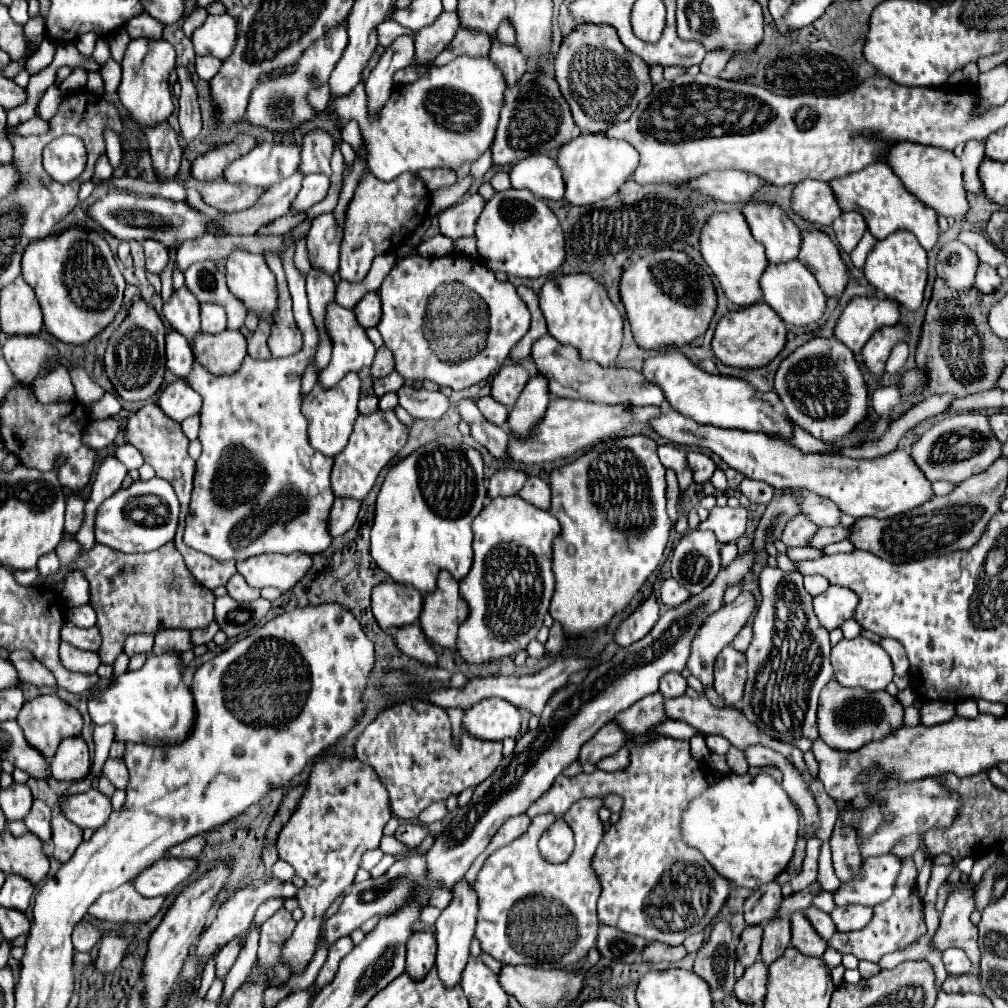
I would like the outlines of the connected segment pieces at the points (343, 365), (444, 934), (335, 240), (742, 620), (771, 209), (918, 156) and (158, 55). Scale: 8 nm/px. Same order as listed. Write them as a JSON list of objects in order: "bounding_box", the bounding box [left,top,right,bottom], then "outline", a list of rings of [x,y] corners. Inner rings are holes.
[{"bounding_box":[319,302,375,386],"outline":[[[331,302],[325,310],[325,334],[329,336],[331,344],[333,344],[333,356],[329,366],[319,372],[319,382],[325,386],[335,386],[347,372],[359,372],[363,368],[369,368],[375,356],[375,346],[371,344],[371,340],[365,334],[365,328],[361,328],[353,316],[351,310],[341,308],[337,302]]]},{"bounding_box":[437,880,477,988],"outline":[[[461,880],[461,884],[457,884],[457,888],[453,888],[453,902],[441,912],[439,920],[437,920],[437,974],[443,982],[445,988],[455,988],[461,984],[461,974],[465,970],[467,958],[469,958],[469,944],[473,940],[475,934],[475,920],[477,920],[477,896],[473,896],[473,888],[467,884],[467,880]]]},{"bounding_box":[307,212,343,274],"outline":[[[327,212],[317,216],[307,236],[307,250],[311,264],[317,264],[317,268],[325,268],[325,272],[329,274],[335,274],[339,268],[341,240],[343,240],[343,228],[337,226],[335,214]]]},{"bounding_box":[685,592,755,686],"outline":[[[741,592],[735,602],[723,604],[717,612],[709,614],[709,616],[703,620],[701,628],[699,628],[697,634],[693,636],[691,654],[689,654],[689,660],[687,660],[687,666],[685,666],[685,668],[691,672],[691,676],[695,676],[695,678],[701,680],[701,684],[705,684],[705,686],[711,686],[711,684],[713,684],[713,664],[715,664],[717,654],[719,654],[719,652],[737,636],[737,632],[747,624],[749,616],[751,616],[751,612],[753,612],[753,606],[755,606],[753,594],[751,594],[751,592]]]},{"bounding_box":[743,202,801,264],"outline":[[[747,202],[743,206],[743,216],[747,218],[755,240],[765,246],[771,264],[797,260],[801,248],[801,230],[779,206]]]},{"bounding_box":[887,144,969,218],"outline":[[[897,144],[887,164],[893,168],[893,172],[903,182],[903,186],[919,200],[923,200],[927,206],[935,208],[937,214],[945,218],[957,218],[967,214],[969,202],[967,202],[967,190],[963,184],[961,160],[951,150],[923,146],[923,144]]]},{"bounding_box":[119,38,175,128],"outline":[[[133,38],[125,50],[121,68],[123,80],[119,84],[119,98],[131,118],[141,128],[145,128],[145,124],[157,124],[161,120],[167,120],[167,116],[173,112],[169,74],[175,68],[175,48],[165,38]]]}]

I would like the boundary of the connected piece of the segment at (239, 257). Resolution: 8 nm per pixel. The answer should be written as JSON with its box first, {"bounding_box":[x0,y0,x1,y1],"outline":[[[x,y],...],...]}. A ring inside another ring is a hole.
{"bounding_box":[225,248,277,320],"outline":[[[235,248],[225,264],[229,290],[259,318],[271,320],[275,312],[277,292],[275,276],[261,254]]]}

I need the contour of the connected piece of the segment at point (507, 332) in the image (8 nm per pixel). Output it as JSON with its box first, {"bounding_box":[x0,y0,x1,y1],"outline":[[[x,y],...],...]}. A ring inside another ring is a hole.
{"bounding_box":[377,254,529,390],"outline":[[[409,254],[397,260],[385,276],[379,298],[383,318],[377,330],[381,332],[385,346],[393,352],[395,370],[405,380],[431,380],[453,390],[469,388],[495,374],[509,358],[511,348],[529,330],[529,310],[515,292],[515,286],[497,280],[493,270],[485,268],[479,260],[465,256],[423,258],[419,254]]]}

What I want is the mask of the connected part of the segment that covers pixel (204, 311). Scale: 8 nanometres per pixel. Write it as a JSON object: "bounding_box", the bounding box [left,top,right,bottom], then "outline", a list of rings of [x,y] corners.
{"bounding_box":[201,304,227,334],"outline":[[[201,304],[201,330],[205,334],[219,334],[227,328],[227,316],[223,308],[215,304]]]}

